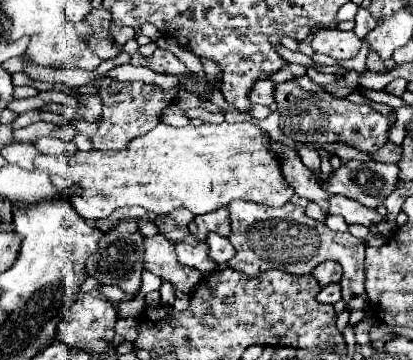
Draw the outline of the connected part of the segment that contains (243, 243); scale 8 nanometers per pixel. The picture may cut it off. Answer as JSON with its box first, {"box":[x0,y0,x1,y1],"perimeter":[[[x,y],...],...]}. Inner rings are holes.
{"box":[229,201,367,311],"perimeter":[[[231,201],[229,221],[231,221],[231,235],[229,241],[235,247],[235,257],[229,261],[229,267],[255,277],[269,269],[281,269],[293,275],[311,273],[323,261],[337,261],[343,265],[343,301],[351,311],[365,309],[367,305],[367,291],[365,291],[365,243],[355,239],[351,233],[335,233],[323,221],[309,219],[303,207],[287,203],[283,207],[271,205],[257,205],[247,201]]]}

